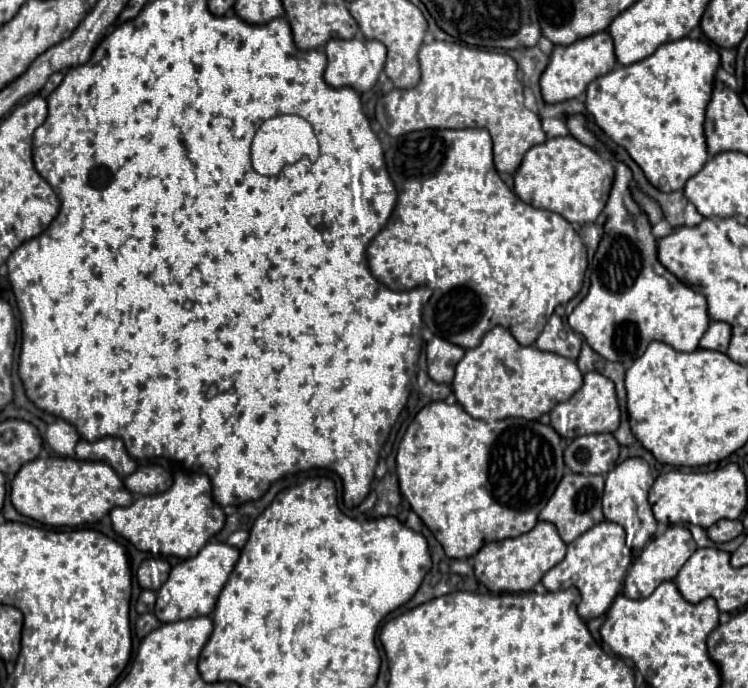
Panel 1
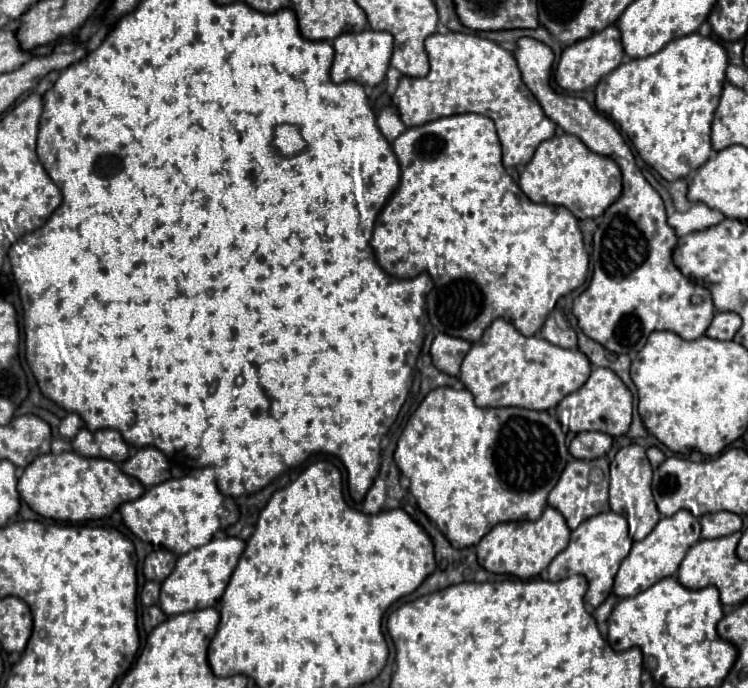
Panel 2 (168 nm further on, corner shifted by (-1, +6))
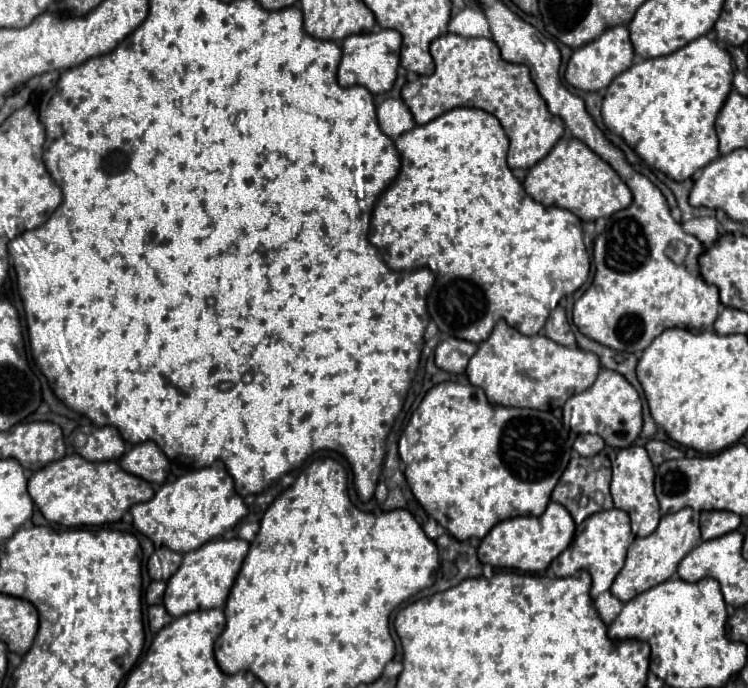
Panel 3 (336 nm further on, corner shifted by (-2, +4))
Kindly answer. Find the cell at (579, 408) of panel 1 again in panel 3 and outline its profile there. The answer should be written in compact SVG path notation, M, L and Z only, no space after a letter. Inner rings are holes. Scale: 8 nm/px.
M603 368L595 380L595 384L591 388L587 388L581 394L575 394L567 400L567 404L563 406L565 418L569 416L569 428L575 434L599 434L605 444L613 446L613 448L625 448L631 446L643 426L643 418L641 418L641 398L637 394L637 390L615 370L607 370Z

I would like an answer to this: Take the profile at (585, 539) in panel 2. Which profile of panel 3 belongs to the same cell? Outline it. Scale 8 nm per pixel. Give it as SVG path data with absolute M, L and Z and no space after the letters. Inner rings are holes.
M617 508L601 510L577 526L571 546L551 562L551 570L555 572L555 576L569 576L569 574L575 574L577 570L587 570L593 578L591 598L595 600L599 594L603 594L611 588L615 576L623 568L627 548L631 546L633 540L635 540L635 536L631 532L629 516L623 510L617 510Z

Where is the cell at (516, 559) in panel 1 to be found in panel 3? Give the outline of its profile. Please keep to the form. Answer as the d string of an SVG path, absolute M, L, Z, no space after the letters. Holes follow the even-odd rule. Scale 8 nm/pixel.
M549 502L547 510L539 518L509 518L499 522L479 544L477 554L483 564L513 568L521 572L543 572L553 558L557 558L573 540L575 524L565 506L557 502Z

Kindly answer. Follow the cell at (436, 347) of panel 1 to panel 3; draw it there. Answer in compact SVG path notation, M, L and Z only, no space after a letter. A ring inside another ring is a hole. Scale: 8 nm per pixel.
M445 338L437 348L435 348L435 364L453 374L463 374L467 368L469 358L475 354L477 344L459 340L459 338Z

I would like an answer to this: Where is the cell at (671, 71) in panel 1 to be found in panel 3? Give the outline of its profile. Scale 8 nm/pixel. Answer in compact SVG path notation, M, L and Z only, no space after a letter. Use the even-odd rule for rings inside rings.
M699 36L673 54L637 60L613 78L603 98L603 122L649 166L683 182L719 156L715 118L731 92L731 80L729 52L715 40Z

